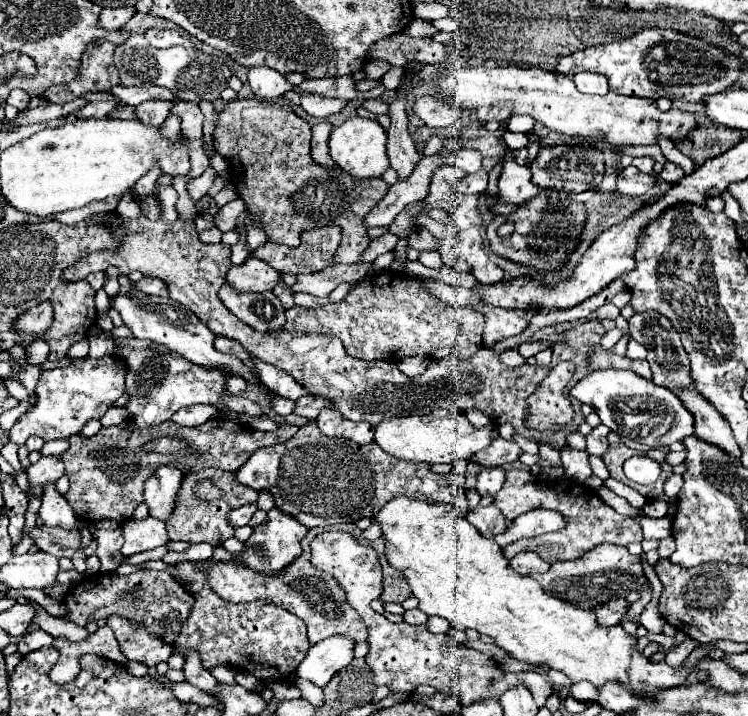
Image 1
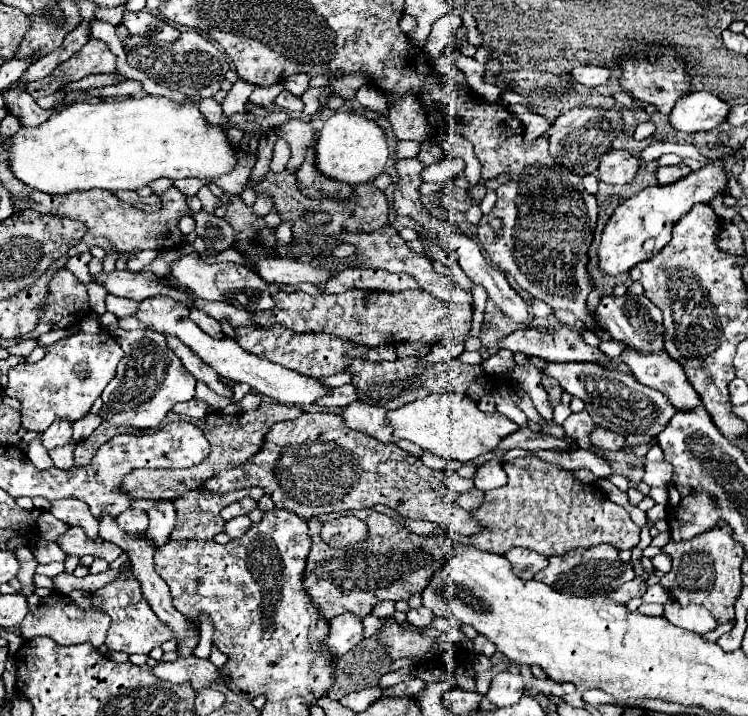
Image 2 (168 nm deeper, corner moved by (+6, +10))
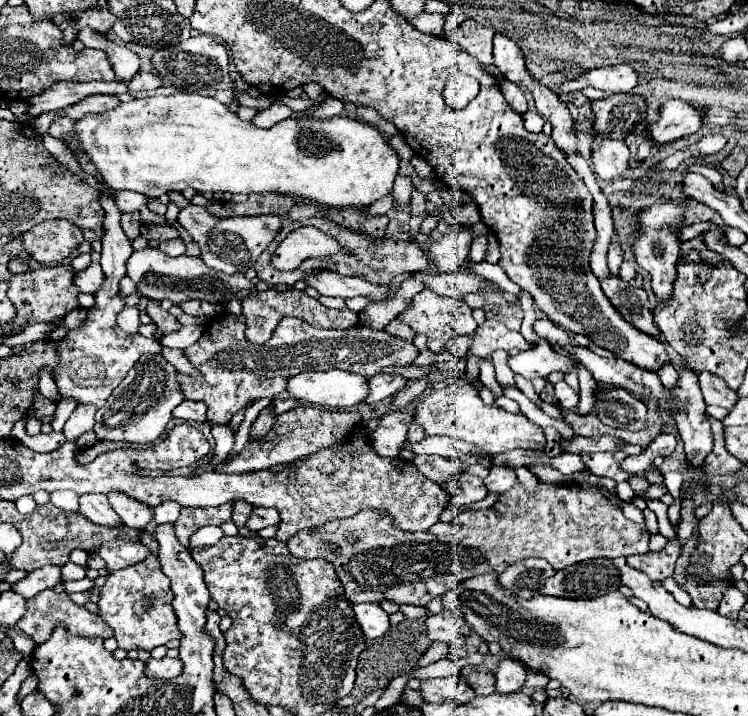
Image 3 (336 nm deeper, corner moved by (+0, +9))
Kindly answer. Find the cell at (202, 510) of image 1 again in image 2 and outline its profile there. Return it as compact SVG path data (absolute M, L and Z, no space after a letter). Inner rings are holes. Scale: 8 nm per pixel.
M241 488L237 492L227 492L217 496L215 492L205 492L205 490L187 490L185 496L179 496L177 500L173 500L175 510L177 510L177 524L171 532L173 540L213 540L219 532L223 532L225 528L225 520L221 518L221 508L225 508L227 504L241 500L241 498L255 498L259 500L263 496L261 488Z

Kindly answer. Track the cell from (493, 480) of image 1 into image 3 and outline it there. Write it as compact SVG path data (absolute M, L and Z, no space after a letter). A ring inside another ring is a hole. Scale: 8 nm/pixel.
M491 467L489 475L485 477L485 485L493 493L505 493L517 483L517 475L513 467Z

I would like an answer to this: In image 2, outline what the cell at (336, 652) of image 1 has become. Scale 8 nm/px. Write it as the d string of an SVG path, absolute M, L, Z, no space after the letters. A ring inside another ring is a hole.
M341 614L329 620L329 632L323 640L325 654L331 660L337 660L345 652L349 652L355 644L359 644L363 638L363 626L361 618L353 614Z

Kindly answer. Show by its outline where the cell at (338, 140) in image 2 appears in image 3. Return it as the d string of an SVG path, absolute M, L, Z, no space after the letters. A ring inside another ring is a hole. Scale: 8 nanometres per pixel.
M175 93L175 95L155 95L155 97L145 97L145 99L131 99L127 103L119 103L115 109L85 117L77 121L77 135L79 141L89 153L91 161L95 163L99 175L105 179L105 183L111 189L129 189L143 193L145 197L161 197L163 193L169 191L183 191L187 187L193 187L195 191L221 191L221 193L279 193L279 195L289 195L289 197L301 197L305 201L333 207L333 209L345 209L345 207L369 207L373 201L389 195L393 191L393 181L397 177L399 169L399 157L391 149L391 145L385 141L385 137L371 125L349 119L349 117L331 117L331 119L315 119L315 117L291 117L281 123L275 123L271 129L261 129L257 125L251 125L251 121L241 121L235 111L231 111L227 105L213 97L203 97L199 93Z

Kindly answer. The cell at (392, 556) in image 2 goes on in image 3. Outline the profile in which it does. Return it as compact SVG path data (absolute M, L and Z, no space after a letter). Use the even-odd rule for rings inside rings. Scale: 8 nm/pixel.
M517 483L511 491L503 493L499 501L489 509L477 511L463 511L453 521L457 527L451 535L433 535L429 531L423 533L405 533L391 525L391 517L387 513L367 509L357 513L351 519L331 521L323 527L314 530L303 530L295 534L287 542L287 547L292 555L302 559L325 558L335 569L351 603L373 601L381 603L383 599L395 603L411 603L425 607L431 599L441 597L457 583L471 579L483 573L503 573L509 565L521 559L539 557L549 561L555 571L565 569L569 565L599 559L599 557L619 557L619 555L643 555L649 551L649 531L633 521L629 521L621 507L613 505L597 485L547 485L539 483L539 491L529 495L521 483ZM347 535L355 537L355 543L349 545L345 539ZM323 541L335 541L341 547L341 553L333 555L323 549Z

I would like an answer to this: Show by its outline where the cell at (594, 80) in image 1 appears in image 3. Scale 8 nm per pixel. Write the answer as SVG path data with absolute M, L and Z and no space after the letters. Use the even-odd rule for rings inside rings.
M611 65L585 71L579 79L567 81L554 94L581 91L585 87L595 87L605 93L629 93L637 85L637 73L629 65Z

